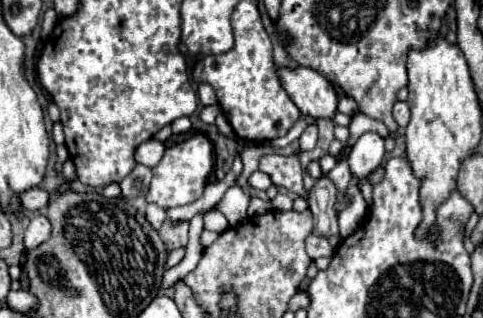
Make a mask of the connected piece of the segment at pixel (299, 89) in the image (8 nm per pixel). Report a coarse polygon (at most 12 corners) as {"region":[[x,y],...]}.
{"region":[[279,68],[303,116],[333,118],[339,98],[319,72]]}

